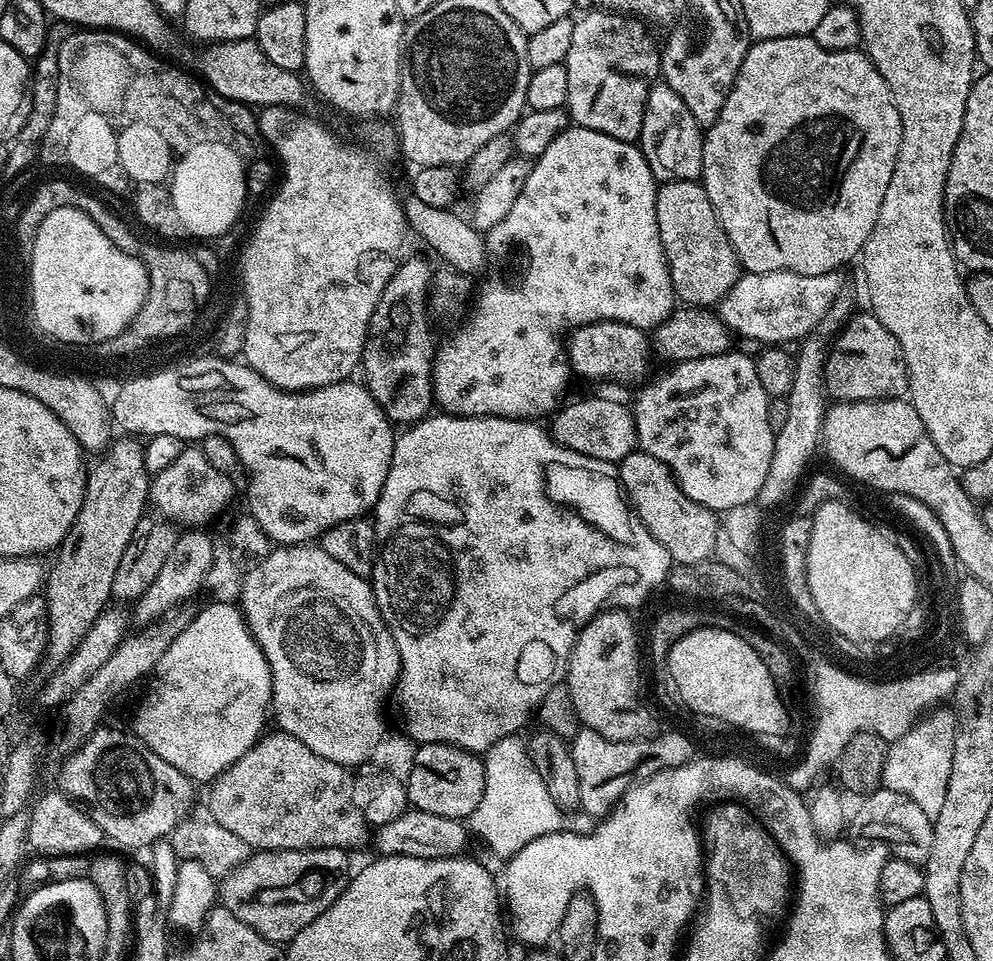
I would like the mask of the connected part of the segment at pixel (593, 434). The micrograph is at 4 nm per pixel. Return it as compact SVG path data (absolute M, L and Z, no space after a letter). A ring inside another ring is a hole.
M592 396L577 404L565 403L551 420L550 431L553 438L578 454L619 462L626 458L626 454L637 451L636 427L632 409L627 403L624 405L616 400L607 400L604 396Z

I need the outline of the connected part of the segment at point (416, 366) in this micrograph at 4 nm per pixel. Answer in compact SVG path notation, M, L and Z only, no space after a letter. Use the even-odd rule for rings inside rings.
M422 258L399 263L371 315L364 343L361 367L366 374L365 385L389 420L398 426L408 426L423 419L434 404L432 362L435 349L426 320L433 275L433 268Z

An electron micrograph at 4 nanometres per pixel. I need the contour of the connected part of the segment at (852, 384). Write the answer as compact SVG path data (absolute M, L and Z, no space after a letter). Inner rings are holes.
M871 314L853 315L839 329L828 349L824 387L833 401L858 403L863 400L900 398L908 391L908 367L900 344ZM833 396L833 398L832 398Z

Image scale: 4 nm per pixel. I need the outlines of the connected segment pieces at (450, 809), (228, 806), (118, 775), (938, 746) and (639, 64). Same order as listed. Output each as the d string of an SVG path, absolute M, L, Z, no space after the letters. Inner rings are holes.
M421 744L406 785L411 807L426 810L426 814L442 814L442 818L463 821L482 802L486 786L484 762L477 753L453 744Z
M272 730L261 736L260 741L252 747L234 766L230 766L211 781L208 792L206 811L226 830L238 834L249 849L266 852L282 850L300 850L301 848L343 848L353 850L364 839L369 839L370 828L355 805L353 792L353 773L345 765L330 762L322 754L314 754L306 742L298 742L290 734Z
M101 726L96 729L94 734L90 734L90 738L87 740L78 751L73 752L71 756L67 757L63 761L64 764L60 768L60 784L58 784L59 791L63 792L65 796L70 800L75 800L80 805L81 810L89 816L92 821L102 829L105 837L109 841L113 840L116 844L121 844L124 848L144 848L156 843L158 840L162 840L171 837L172 832L178 825L188 817L189 812L193 811L194 804L192 799L196 796L197 785L186 774L182 774L182 770L174 770L174 766L170 766L170 762L166 762L162 758L158 758L158 754L154 754L154 750L150 750L144 745L144 743L138 739L131 731L123 732L120 728L107 728L107 726Z
M940 706L929 711L907 733L889 745L890 750L883 757L881 785L895 793L906 794L916 806L922 808L926 818L936 820L946 798L956 736L957 716L953 707Z
M595 11L588 12L576 20L574 39L570 41L570 50L563 62L568 83L566 111L575 127L598 130L598 134L610 134L610 138L636 144L642 130L648 91L660 76L661 49L652 41L651 34L644 29L647 28L645 21L619 12Z

